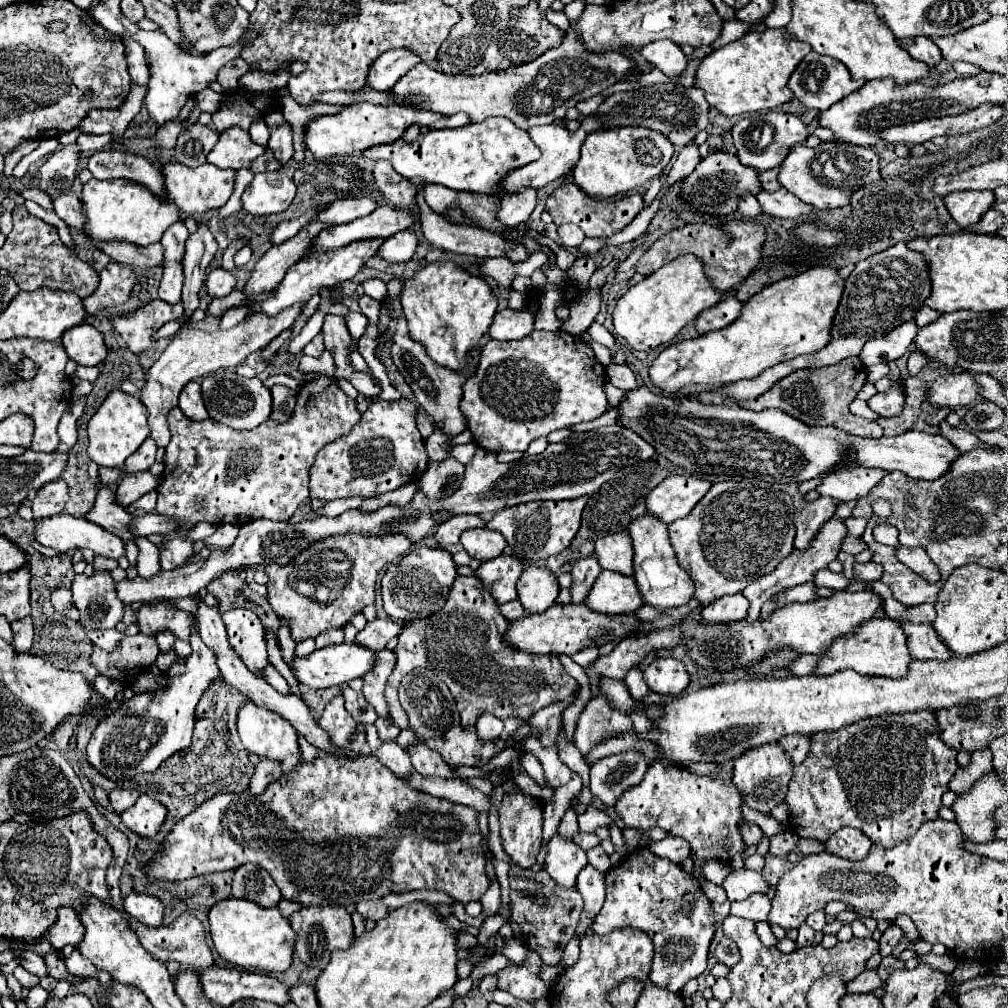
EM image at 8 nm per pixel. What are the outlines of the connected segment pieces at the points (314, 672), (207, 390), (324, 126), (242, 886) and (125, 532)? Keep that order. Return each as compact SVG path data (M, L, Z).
M343 642L339 646L327 646L315 650L307 658L295 658L295 676L301 684L309 688L329 688L329 686L343 686L353 678L363 678L367 672L373 670L377 658L377 650L367 650L367 646L357 646L357 642Z
M221 370L205 376L201 388L209 416L235 430L253 430L271 414L271 390L259 378L243 378L235 370Z
M363 102L363 104L347 106L347 108L343 108L343 112L335 114L335 116L323 116L323 118L311 120L307 126L305 144L317 158L325 158L325 156L335 156L335 154L365 152L371 146L391 144L391 142L399 140L399 136L403 136L403 132L413 124L427 126L427 128L459 128L469 122L471 120L467 118L467 114L441 116L441 114L417 110L411 106L379 106L379 104Z
M243 864L235 870L233 896L251 900L263 908L273 908L281 900L281 892L271 874L253 864Z
M99 484L99 492L97 492L97 500L93 510L87 514L87 520L99 524L101 528L117 534L123 540L133 540L135 542L135 534L131 534L131 518L135 518L135 514L129 514L125 508L117 506L113 500L113 490L105 484Z

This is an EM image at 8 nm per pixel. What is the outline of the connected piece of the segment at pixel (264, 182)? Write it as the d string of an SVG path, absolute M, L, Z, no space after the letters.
M285 172L255 174L253 182L245 188L241 200L247 214L269 216L283 212L295 196L295 184Z

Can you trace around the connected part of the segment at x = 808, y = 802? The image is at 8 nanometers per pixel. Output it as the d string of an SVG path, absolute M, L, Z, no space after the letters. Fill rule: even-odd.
M933 712L865 718L837 732L813 734L809 756L793 766L793 778L785 798L791 808L789 824L797 836L815 838L819 842L827 842L831 834L843 826L853 826L863 830L875 844L891 848L911 838L923 822L939 818L941 798L949 790L957 768L957 750L951 750L939 738L939 724Z

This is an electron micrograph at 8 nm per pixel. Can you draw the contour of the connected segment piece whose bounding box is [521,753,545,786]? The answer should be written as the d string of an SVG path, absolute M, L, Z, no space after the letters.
M526 753L521 759L521 765L537 784L545 784L544 771L539 760L532 754Z

